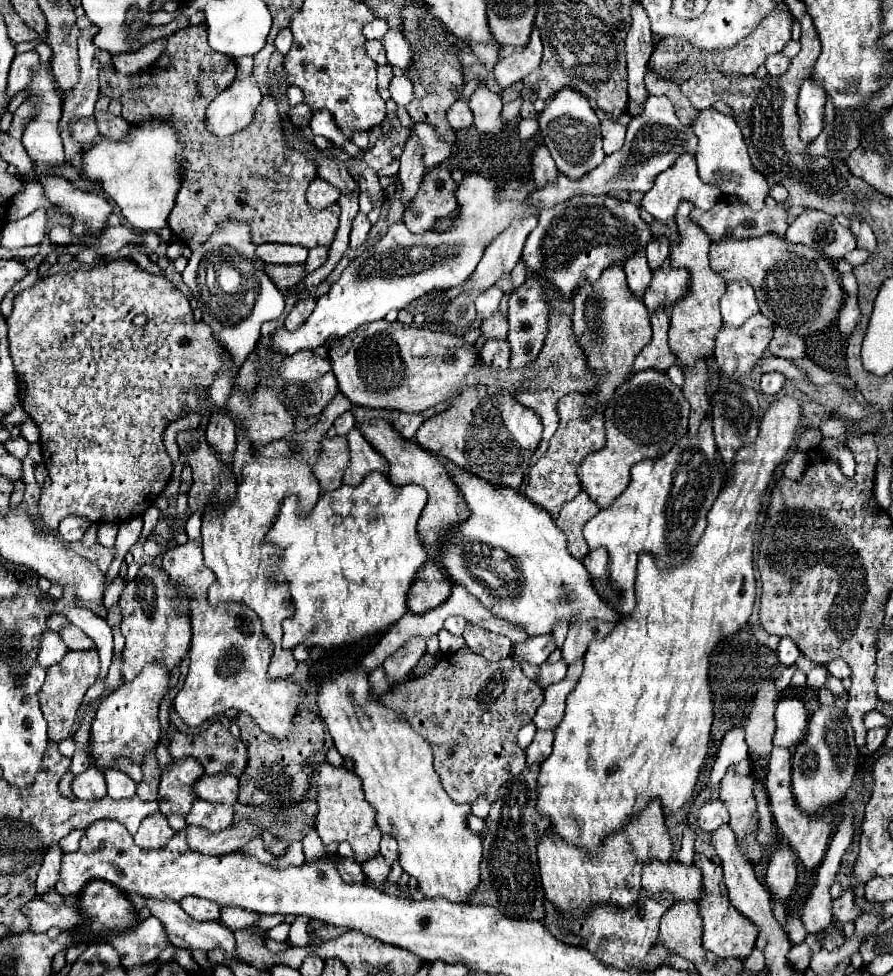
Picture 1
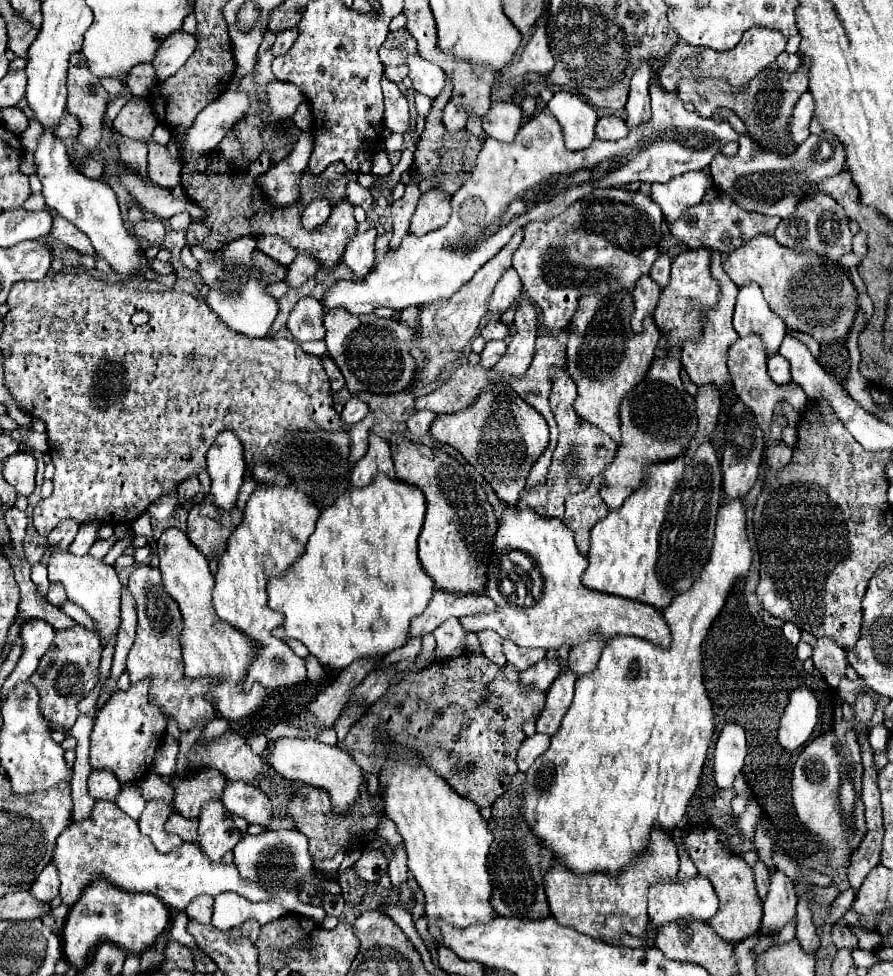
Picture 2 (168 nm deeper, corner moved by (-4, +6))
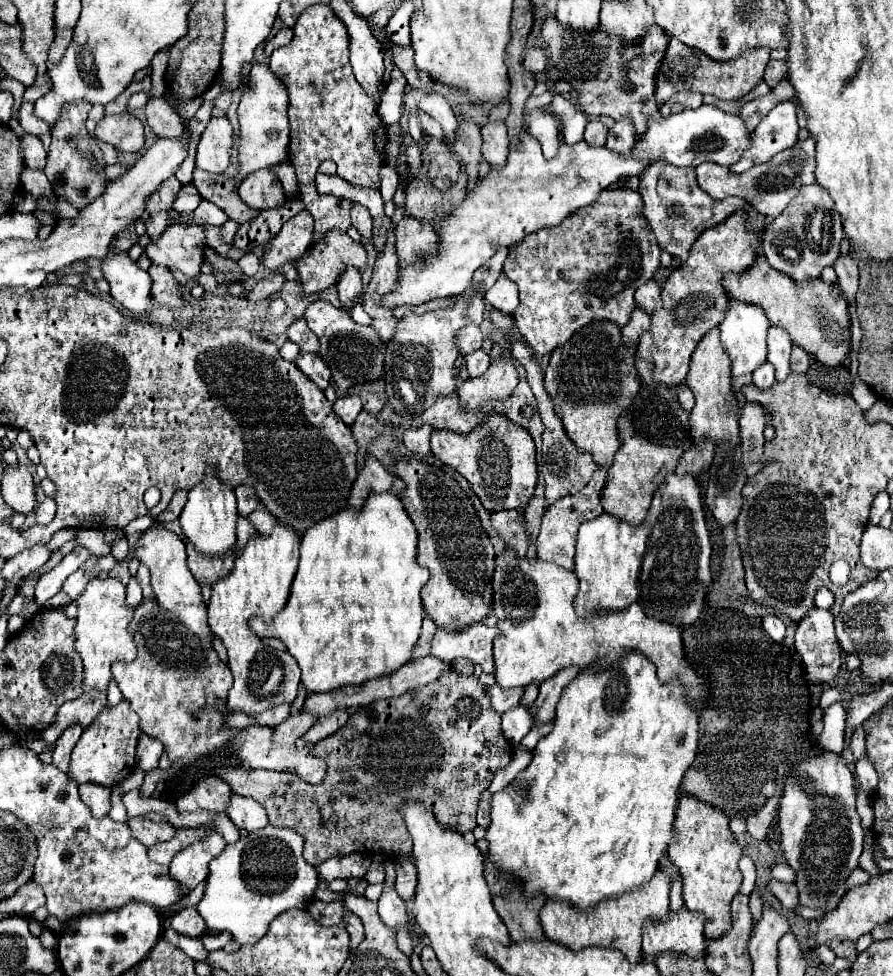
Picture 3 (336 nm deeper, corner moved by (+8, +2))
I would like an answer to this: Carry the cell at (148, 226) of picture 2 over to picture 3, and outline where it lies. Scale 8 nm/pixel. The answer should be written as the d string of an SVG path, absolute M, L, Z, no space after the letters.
M173 224L157 242L149 242L145 254L153 260L153 264L179 270L187 278L197 280L203 264L203 246L205 234L201 226Z

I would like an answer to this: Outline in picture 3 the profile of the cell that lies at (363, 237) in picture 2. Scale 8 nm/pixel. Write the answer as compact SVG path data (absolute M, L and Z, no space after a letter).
M347 268L347 272L341 276L339 284L337 284L337 290L339 290L339 300L343 304L343 310L351 312L351 308L361 300L361 274L355 272L353 268Z

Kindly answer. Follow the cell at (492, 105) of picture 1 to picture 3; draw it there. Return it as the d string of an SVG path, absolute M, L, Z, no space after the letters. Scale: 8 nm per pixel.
M503 122L485 124L481 128L483 138L483 158L489 162L491 168L501 168L507 162L509 154L509 138L507 138L507 126Z

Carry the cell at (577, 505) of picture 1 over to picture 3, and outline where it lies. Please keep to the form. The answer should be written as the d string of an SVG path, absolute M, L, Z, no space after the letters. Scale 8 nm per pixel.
M603 468L595 470L589 484L575 496L567 496L567 498L559 498L555 500L543 514L543 524L541 524L541 532L539 532L539 540L537 540L537 554L541 560L551 560L555 564L559 564L561 568L573 570L573 558L575 558L575 538L577 538L577 530L583 522L593 520L597 516L601 516L605 510L601 506L601 490L605 486L607 480L607 472Z

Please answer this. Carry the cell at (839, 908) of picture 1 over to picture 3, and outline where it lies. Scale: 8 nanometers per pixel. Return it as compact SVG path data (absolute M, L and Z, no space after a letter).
M769 880L769 888L785 908L795 908L799 904L795 884L783 884L777 880Z

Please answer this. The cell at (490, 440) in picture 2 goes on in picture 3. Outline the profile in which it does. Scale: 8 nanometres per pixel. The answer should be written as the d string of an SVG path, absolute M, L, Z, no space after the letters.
M489 414L487 422L469 434L451 430L433 430L431 452L447 466L455 468L473 488L481 504L489 510L519 510L523 512L533 498L537 486L535 444L531 434L503 416Z

